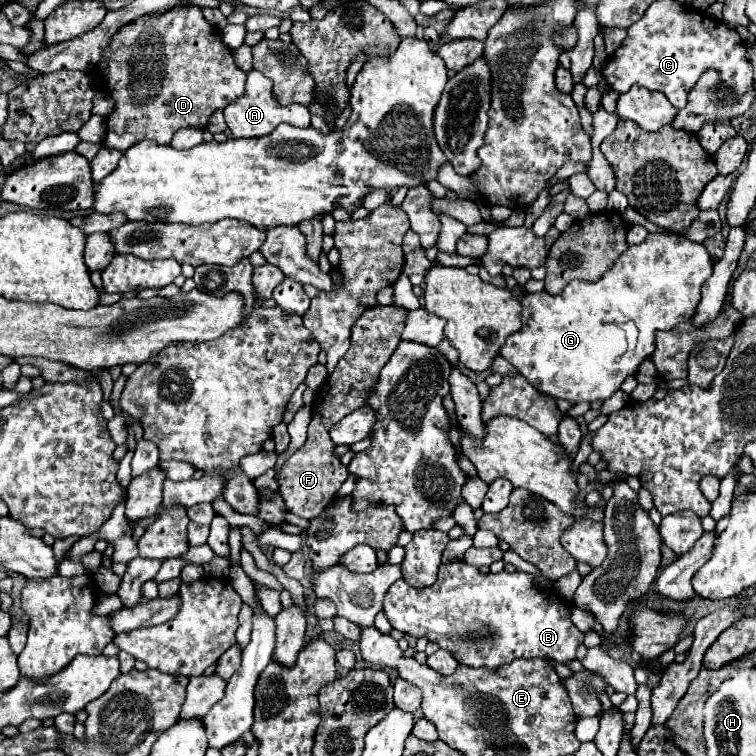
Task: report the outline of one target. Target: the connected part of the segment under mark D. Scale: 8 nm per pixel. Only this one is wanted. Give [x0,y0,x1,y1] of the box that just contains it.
[104,6,246,152]

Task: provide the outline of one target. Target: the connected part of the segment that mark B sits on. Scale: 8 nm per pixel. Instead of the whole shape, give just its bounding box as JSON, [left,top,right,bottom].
[384,560,584,668]

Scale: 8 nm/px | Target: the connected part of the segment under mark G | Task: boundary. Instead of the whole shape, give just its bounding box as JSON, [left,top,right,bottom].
[500,234,712,402]

